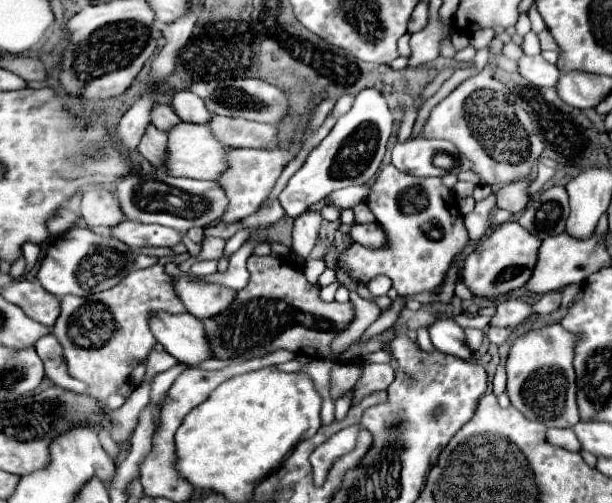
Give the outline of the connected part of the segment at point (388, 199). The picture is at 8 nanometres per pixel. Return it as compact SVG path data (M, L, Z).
M393 164L383 166L367 196L367 206L385 228L389 244L385 250L369 250L351 244L341 254L341 266L349 270L351 278L369 282L377 274L387 274L399 296L433 292L441 286L453 258L461 254L469 242L469 232L463 226L455 196L441 178L419 178L399 172Z

